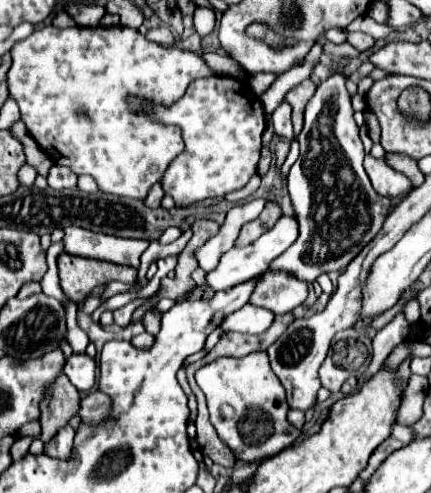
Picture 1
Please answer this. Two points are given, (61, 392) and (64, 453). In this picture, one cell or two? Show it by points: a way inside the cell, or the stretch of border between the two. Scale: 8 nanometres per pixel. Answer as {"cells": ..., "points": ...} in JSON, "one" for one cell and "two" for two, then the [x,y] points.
{"cells":"two","points":[[45,444],[49,443],[58,434],[58,431],[61,431],[65,429],[67,426],[69,426]]}

